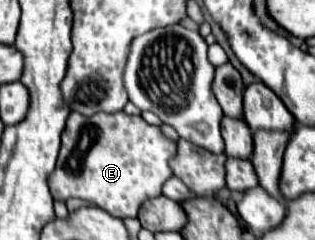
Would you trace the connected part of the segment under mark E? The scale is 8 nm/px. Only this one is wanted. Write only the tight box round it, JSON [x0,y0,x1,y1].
[47,112,177,218]

